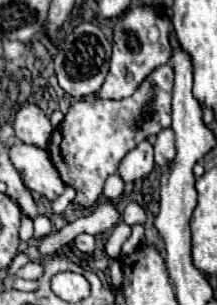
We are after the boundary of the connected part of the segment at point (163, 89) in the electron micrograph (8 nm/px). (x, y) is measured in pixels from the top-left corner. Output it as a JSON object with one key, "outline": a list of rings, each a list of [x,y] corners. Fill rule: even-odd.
{"outline":[[[161,65],[127,99],[103,101],[99,97],[89,97],[89,99],[81,99],[81,101],[73,103],[69,107],[69,113],[65,115],[63,123],[53,131],[47,151],[49,151],[49,157],[51,157],[51,161],[53,161],[53,165],[55,165],[57,173],[59,173],[59,179],[63,179],[67,185],[75,187],[75,191],[77,191],[77,199],[73,201],[75,207],[79,207],[79,203],[83,207],[87,207],[87,209],[95,207],[101,193],[103,193],[103,185],[105,185],[107,177],[117,171],[119,161],[139,141],[149,139],[151,135],[157,135],[161,129],[171,125],[171,93],[173,93],[173,67],[171,65]]]}

